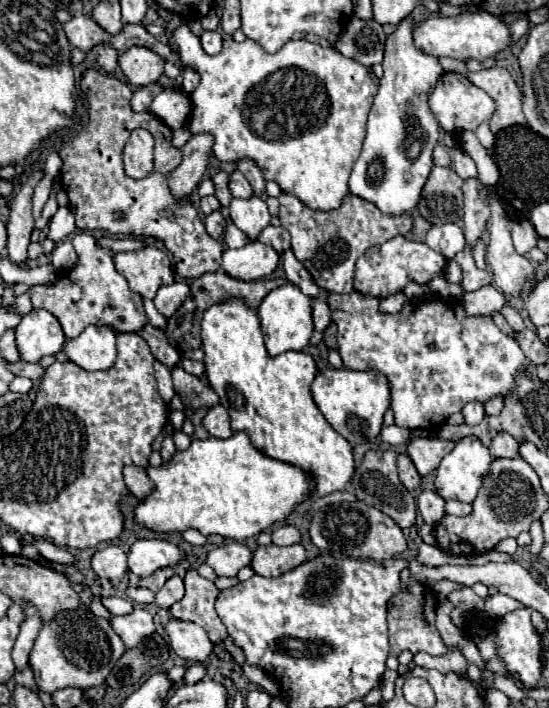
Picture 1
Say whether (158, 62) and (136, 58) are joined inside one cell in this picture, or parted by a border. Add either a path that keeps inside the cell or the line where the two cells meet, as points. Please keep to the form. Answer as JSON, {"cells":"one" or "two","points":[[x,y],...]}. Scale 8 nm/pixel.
{"cells":"one","points":[[147,57]]}

